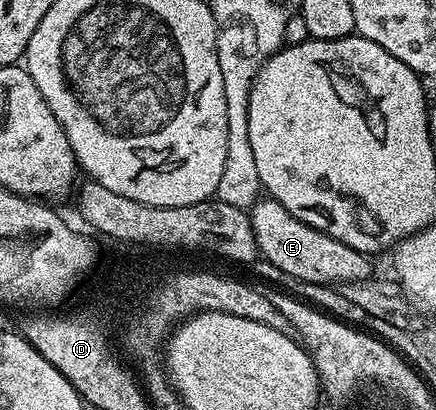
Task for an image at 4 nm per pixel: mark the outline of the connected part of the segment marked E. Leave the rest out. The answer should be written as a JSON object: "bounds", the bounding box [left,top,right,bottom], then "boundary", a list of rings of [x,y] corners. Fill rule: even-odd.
{"bounds":[250,199,373,287],"boundary":[[[271,199],[257,200],[250,209],[250,216],[254,227],[254,237],[260,248],[259,256],[290,275],[293,282],[336,287],[343,282],[366,280],[373,276],[372,265],[368,262],[371,261],[369,254],[354,251],[354,247],[346,247],[346,243],[294,219],[294,215],[290,215],[290,211],[286,211],[286,207],[282,207],[282,203]]]}

